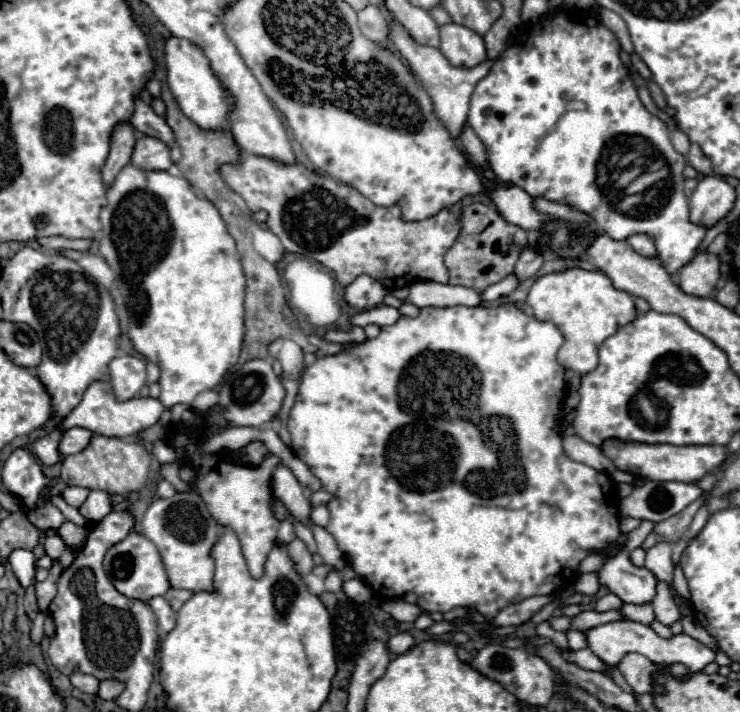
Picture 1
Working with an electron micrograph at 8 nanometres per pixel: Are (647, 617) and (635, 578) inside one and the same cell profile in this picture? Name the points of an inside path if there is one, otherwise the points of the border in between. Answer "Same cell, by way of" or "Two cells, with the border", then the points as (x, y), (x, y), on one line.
Two cells, with the border (623, 603), (633, 603), (636, 605), (647, 605), (648, 603), (654, 604)

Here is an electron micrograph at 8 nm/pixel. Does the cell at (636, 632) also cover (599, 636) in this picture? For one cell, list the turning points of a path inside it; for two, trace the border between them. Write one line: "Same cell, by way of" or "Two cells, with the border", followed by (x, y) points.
Same cell, by way of (619, 628)

